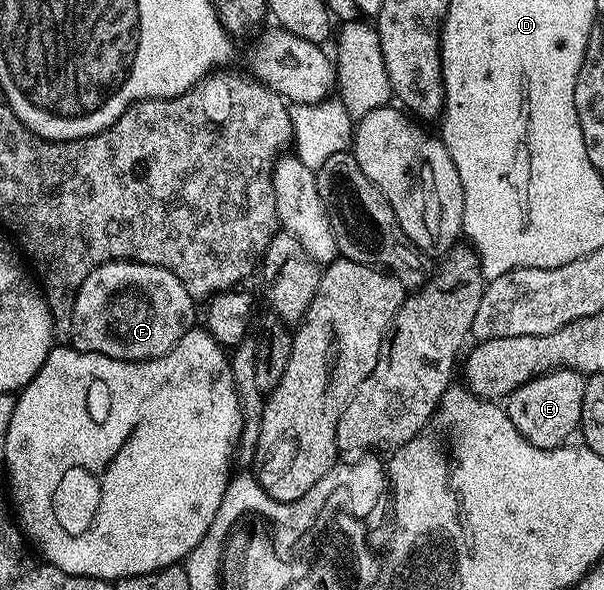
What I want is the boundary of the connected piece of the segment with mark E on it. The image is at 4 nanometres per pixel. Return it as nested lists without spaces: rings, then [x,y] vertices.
[[[552,369],[549,373],[538,373],[509,394],[507,412],[511,423],[515,423],[517,430],[535,447],[558,449],[572,438],[569,437],[572,433],[578,432],[585,382],[586,378],[573,369]]]

